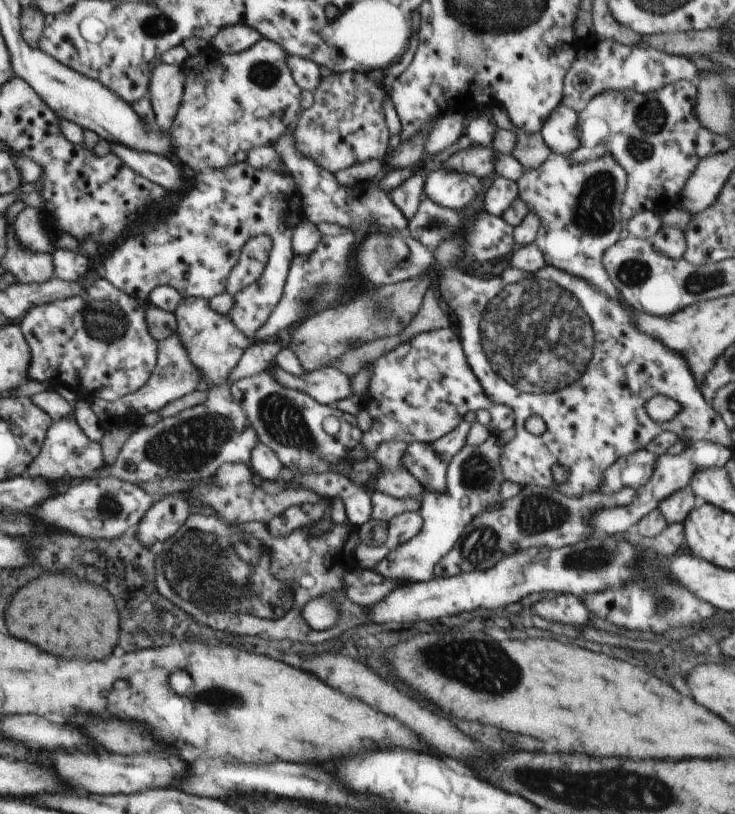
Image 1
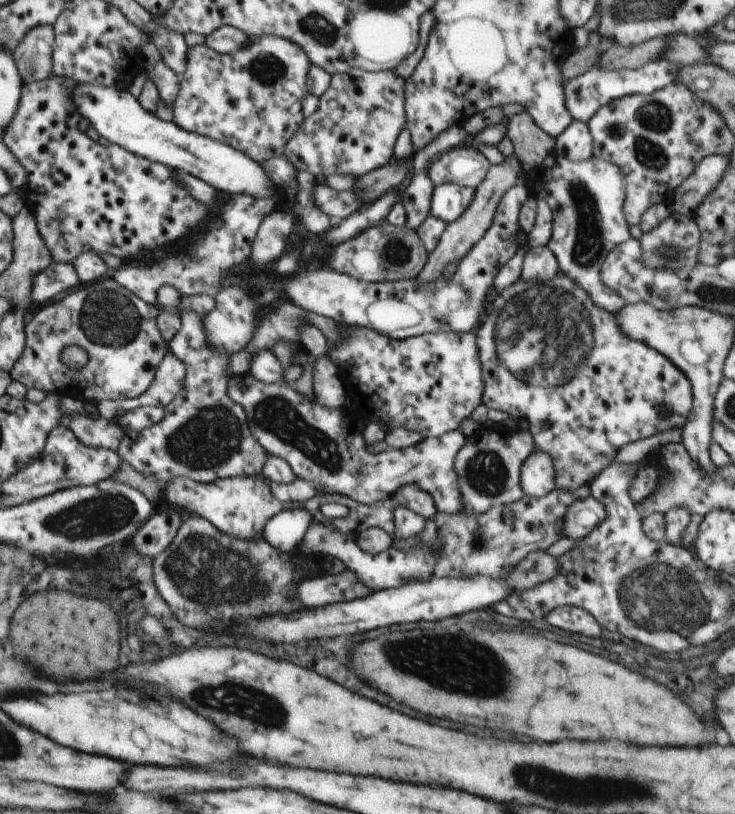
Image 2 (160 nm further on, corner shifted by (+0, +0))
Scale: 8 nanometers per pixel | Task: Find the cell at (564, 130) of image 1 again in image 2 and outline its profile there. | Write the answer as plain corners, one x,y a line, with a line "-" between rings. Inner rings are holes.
573,121
556,136
554,155
559,159
566,157
569,160
590,160
593,156
593,142
590,129
585,122

